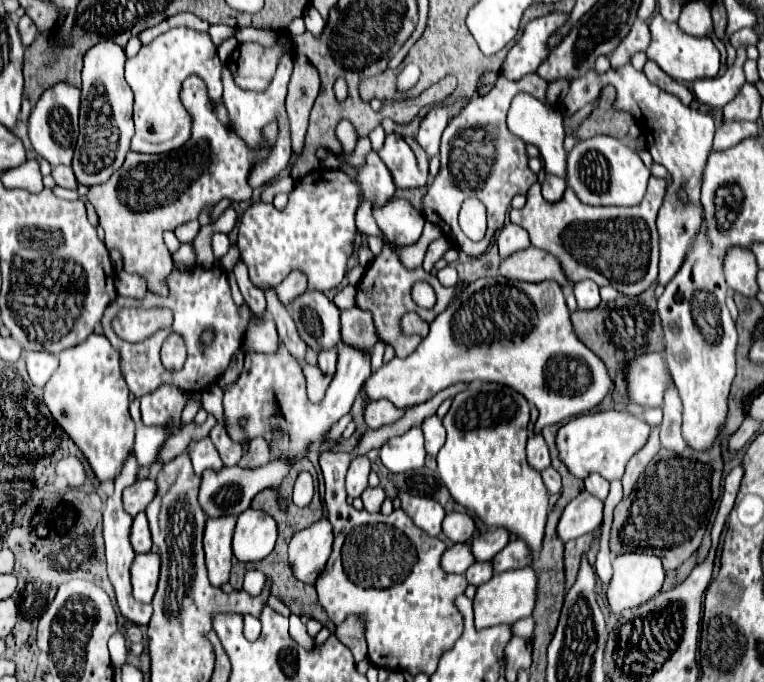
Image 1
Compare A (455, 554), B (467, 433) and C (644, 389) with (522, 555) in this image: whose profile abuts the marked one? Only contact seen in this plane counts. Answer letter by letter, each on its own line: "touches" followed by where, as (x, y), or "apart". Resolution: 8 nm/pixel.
A: apart
B: touches (527, 545)
C: apart

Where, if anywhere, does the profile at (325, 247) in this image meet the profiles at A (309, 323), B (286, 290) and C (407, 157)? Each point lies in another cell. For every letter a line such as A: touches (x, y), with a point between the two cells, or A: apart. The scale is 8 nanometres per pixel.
A: touches (316, 289)
B: touches (300, 272)
C: touches (389, 170)

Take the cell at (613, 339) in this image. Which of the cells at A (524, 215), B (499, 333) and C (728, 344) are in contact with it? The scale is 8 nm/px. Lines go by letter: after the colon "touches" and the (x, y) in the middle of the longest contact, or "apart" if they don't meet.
A: touches (638, 293)
B: touches (583, 341)
C: touches (656, 307)

